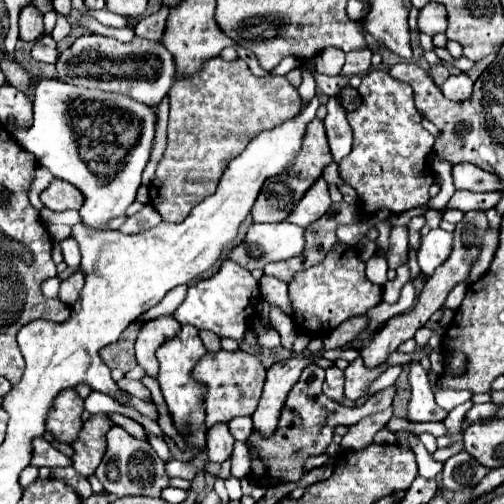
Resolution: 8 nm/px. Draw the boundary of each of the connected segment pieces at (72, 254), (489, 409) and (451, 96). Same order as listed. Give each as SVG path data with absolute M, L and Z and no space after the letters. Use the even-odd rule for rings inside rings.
M66 238L66 240L60 242L60 246L62 246L64 262L66 262L70 268L78 266L78 264L80 264L80 248L78 248L76 240L74 240L74 238Z
M474 404L474 406L470 408L470 412L466 414L466 418L464 418L464 424L486 422L486 420L490 420L490 418L494 416L494 412L496 412L498 408L500 408L500 406L496 406L496 404Z
M458 74L458 76L450 76L442 84L440 90L444 92L444 96L448 96L448 100L452 100L452 102L464 102L472 94L472 86L474 86L474 82L466 74Z

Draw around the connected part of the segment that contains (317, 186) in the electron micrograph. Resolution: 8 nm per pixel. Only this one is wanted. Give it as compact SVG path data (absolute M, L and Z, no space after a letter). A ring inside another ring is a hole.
M318 178L312 184L312 188L302 196L302 200L296 204L296 208L290 212L288 222L306 228L314 220L324 216L328 212L330 204L332 204L332 200L330 200L330 194L328 194L328 186L322 178Z

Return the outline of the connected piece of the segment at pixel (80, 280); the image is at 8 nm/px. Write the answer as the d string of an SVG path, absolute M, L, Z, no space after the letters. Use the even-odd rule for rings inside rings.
M74 272L70 278L62 280L60 284L60 300L76 300L80 294L80 288L84 286L84 272Z

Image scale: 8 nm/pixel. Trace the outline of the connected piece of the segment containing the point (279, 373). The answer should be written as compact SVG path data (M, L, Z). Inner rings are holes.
M308 354L304 358L292 356L288 360L276 362L268 370L260 404L258 404L256 412L252 414L254 432L260 432L260 436L272 436L272 432L276 432L276 424L278 424L278 418L284 408L288 392L298 382L304 366L310 364L314 358L316 358L314 354Z

